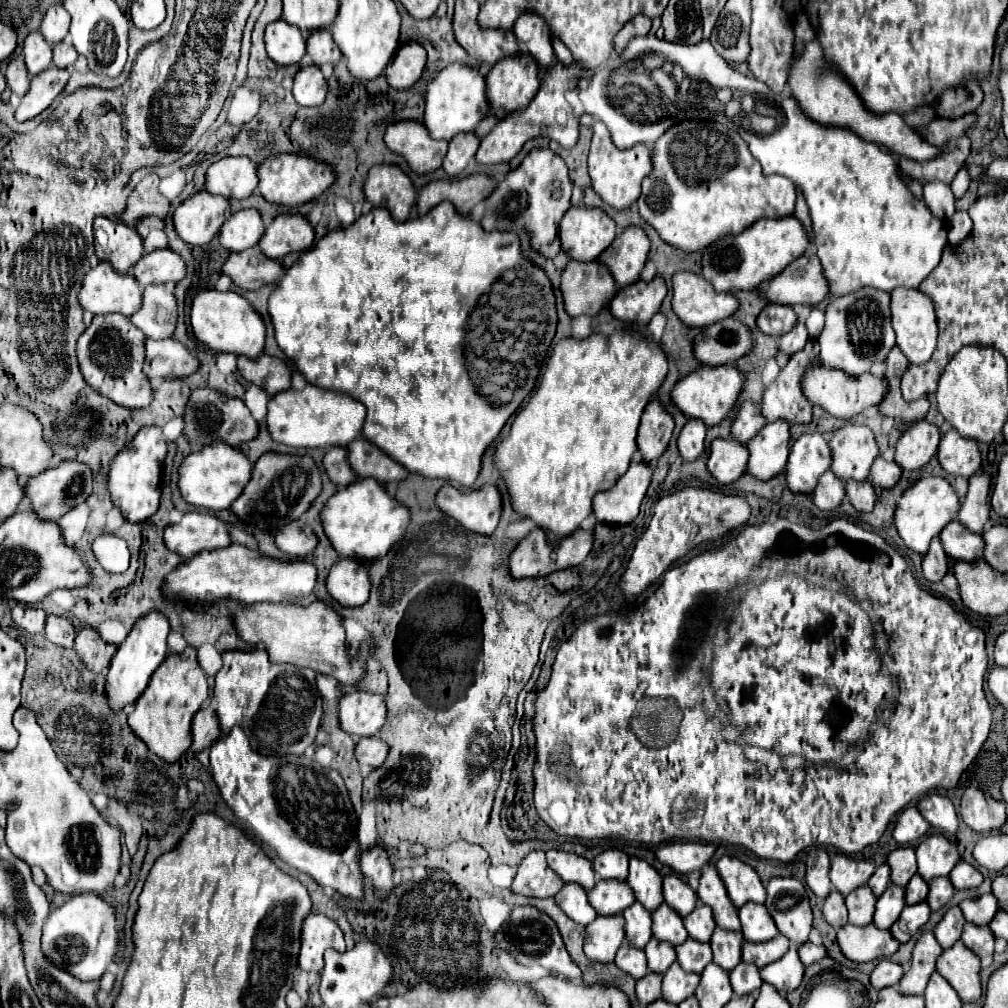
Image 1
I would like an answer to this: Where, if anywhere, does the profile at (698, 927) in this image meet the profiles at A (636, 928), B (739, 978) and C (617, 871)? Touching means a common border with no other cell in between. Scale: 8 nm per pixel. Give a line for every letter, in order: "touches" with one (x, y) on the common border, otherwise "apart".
A: apart
B: apart
C: apart

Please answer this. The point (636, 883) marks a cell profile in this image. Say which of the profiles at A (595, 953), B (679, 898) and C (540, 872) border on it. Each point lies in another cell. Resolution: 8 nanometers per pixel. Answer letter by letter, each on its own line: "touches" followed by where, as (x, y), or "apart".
A: apart
B: touches (661, 890)
C: apart

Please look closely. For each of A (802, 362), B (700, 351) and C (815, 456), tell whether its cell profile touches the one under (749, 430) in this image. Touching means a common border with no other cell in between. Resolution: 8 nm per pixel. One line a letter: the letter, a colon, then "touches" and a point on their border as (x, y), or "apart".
A: touches (760, 413)
B: apart
C: apart

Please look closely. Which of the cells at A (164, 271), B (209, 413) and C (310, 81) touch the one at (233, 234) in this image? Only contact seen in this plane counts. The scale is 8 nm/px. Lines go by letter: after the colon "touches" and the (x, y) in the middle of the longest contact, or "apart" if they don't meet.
A: apart
B: apart
C: apart

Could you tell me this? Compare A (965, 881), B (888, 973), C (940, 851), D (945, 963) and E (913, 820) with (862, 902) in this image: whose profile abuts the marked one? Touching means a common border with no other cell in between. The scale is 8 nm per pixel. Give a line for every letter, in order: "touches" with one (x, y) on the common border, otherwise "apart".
A: apart
B: apart
C: apart
D: apart
E: apart

